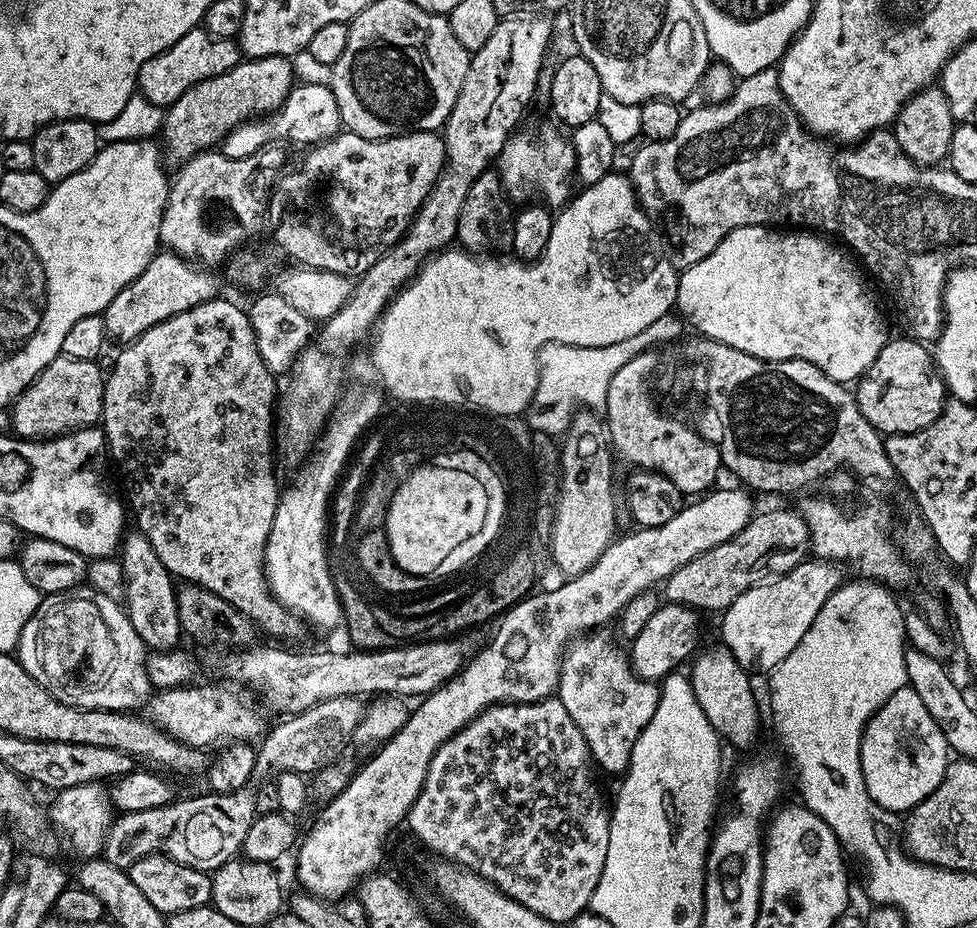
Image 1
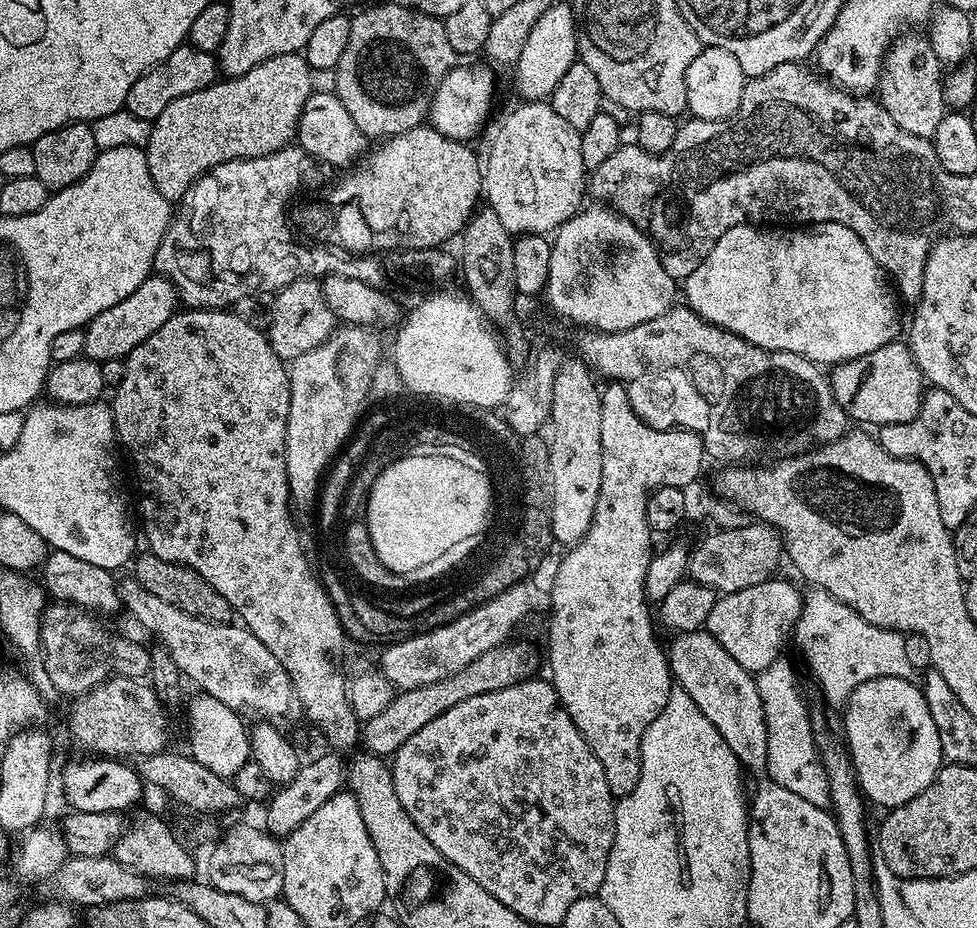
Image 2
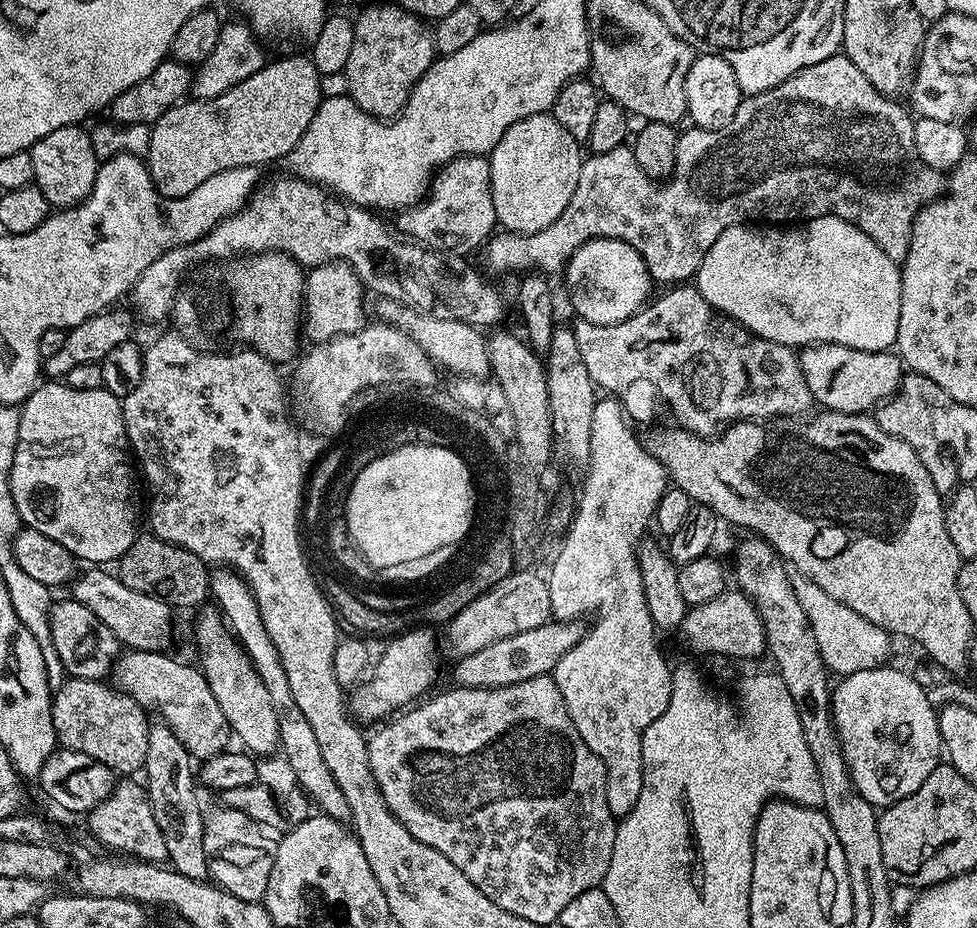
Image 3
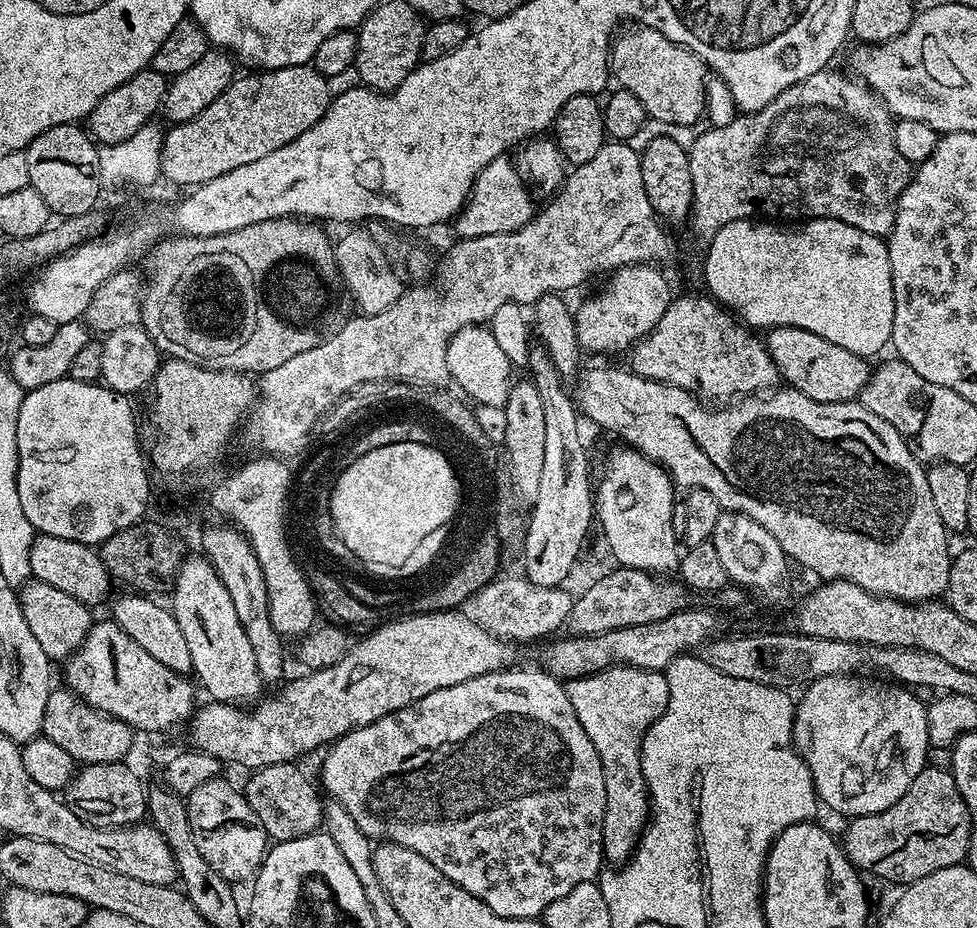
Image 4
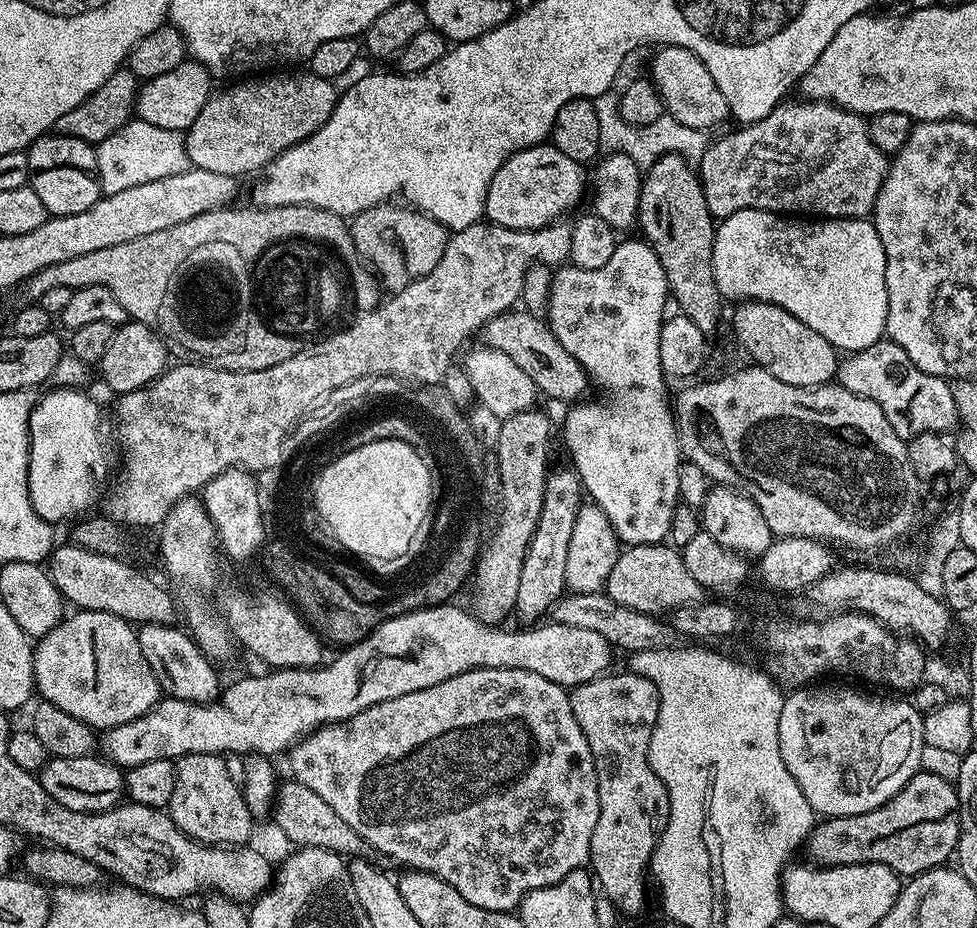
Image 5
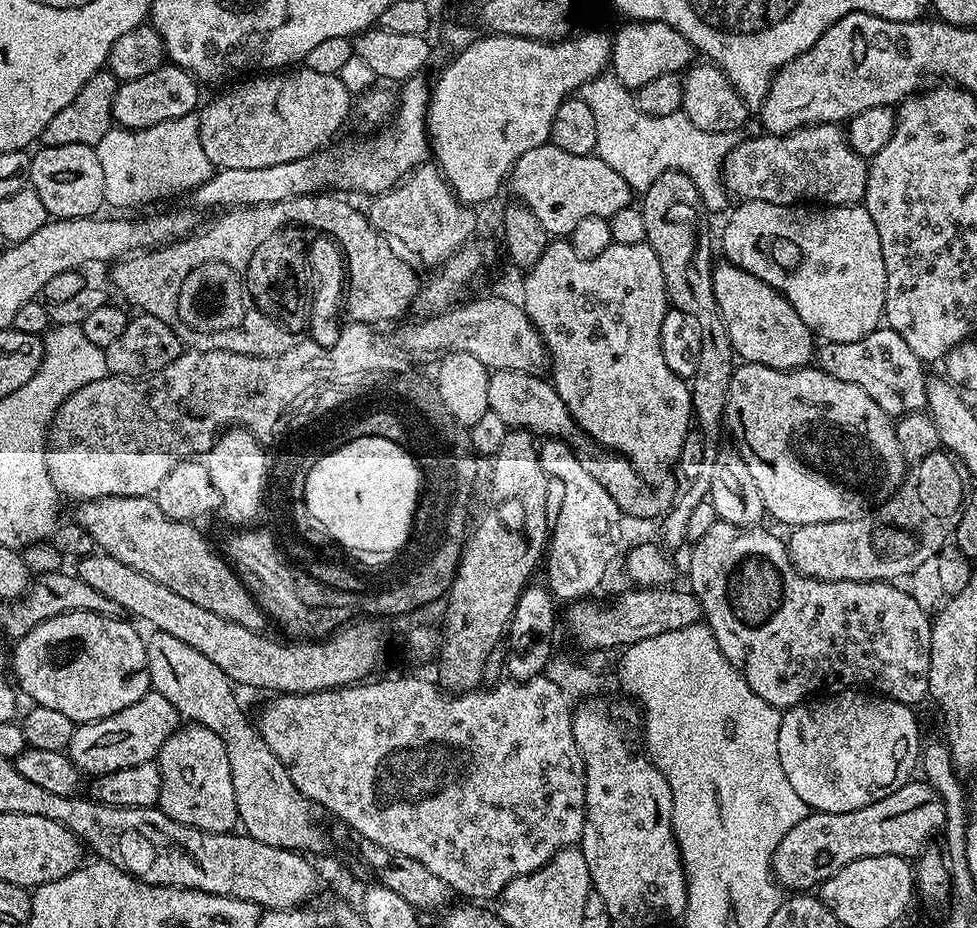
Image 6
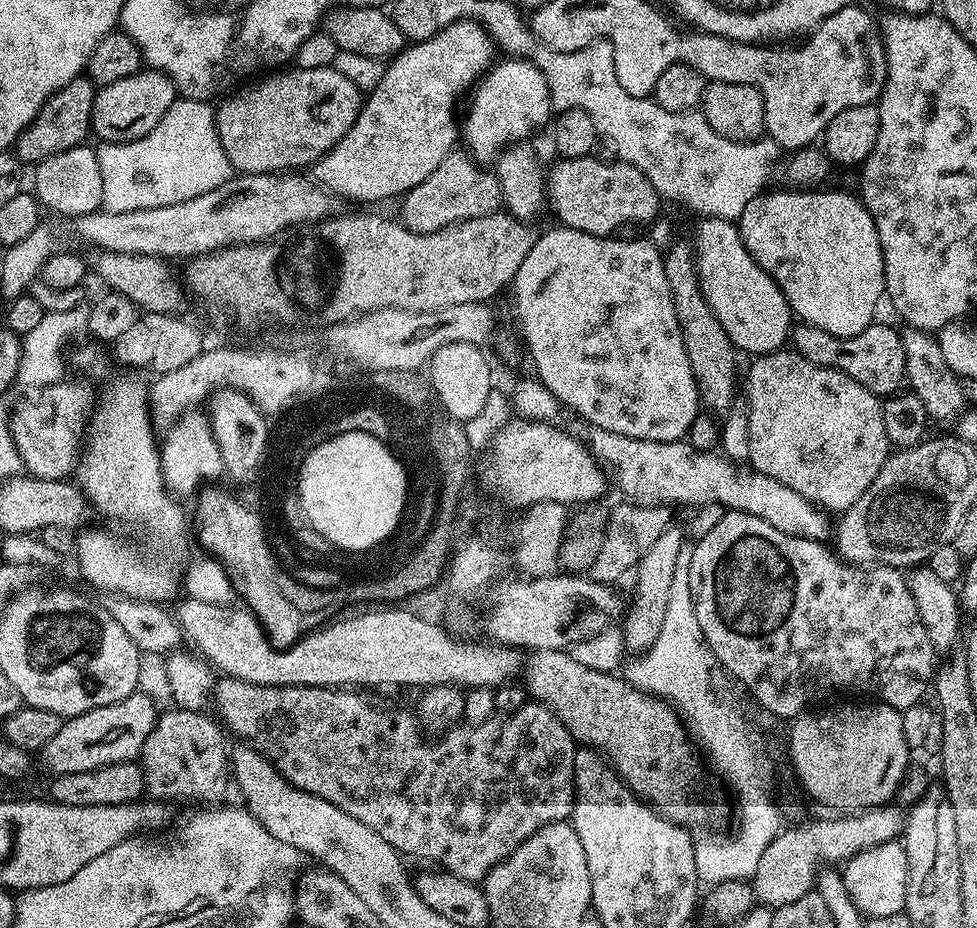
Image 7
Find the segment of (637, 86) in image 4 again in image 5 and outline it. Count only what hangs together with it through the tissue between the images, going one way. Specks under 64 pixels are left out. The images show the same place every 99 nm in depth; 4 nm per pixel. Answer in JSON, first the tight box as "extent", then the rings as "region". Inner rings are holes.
{"extent":[650,46,729,130],"region":[[[664,46],[652,60],[652,73],[650,79],[656,88],[656,93],[662,98],[664,111],[671,119],[677,120],[682,126],[690,126],[701,130],[709,130],[715,124],[720,124],[729,119],[728,103],[718,90],[714,78],[710,78],[710,70],[694,54],[685,48]]]}

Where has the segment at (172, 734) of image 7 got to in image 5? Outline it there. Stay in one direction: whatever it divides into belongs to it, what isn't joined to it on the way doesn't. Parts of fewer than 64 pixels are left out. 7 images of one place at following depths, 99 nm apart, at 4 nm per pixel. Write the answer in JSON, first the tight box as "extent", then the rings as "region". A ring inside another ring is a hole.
{"extent":[167,754,254,846],"region":[[[190,754],[175,761],[176,785],[167,813],[186,835],[209,846],[244,846],[249,843],[254,817],[246,806],[241,785],[232,781],[223,755]]]}

